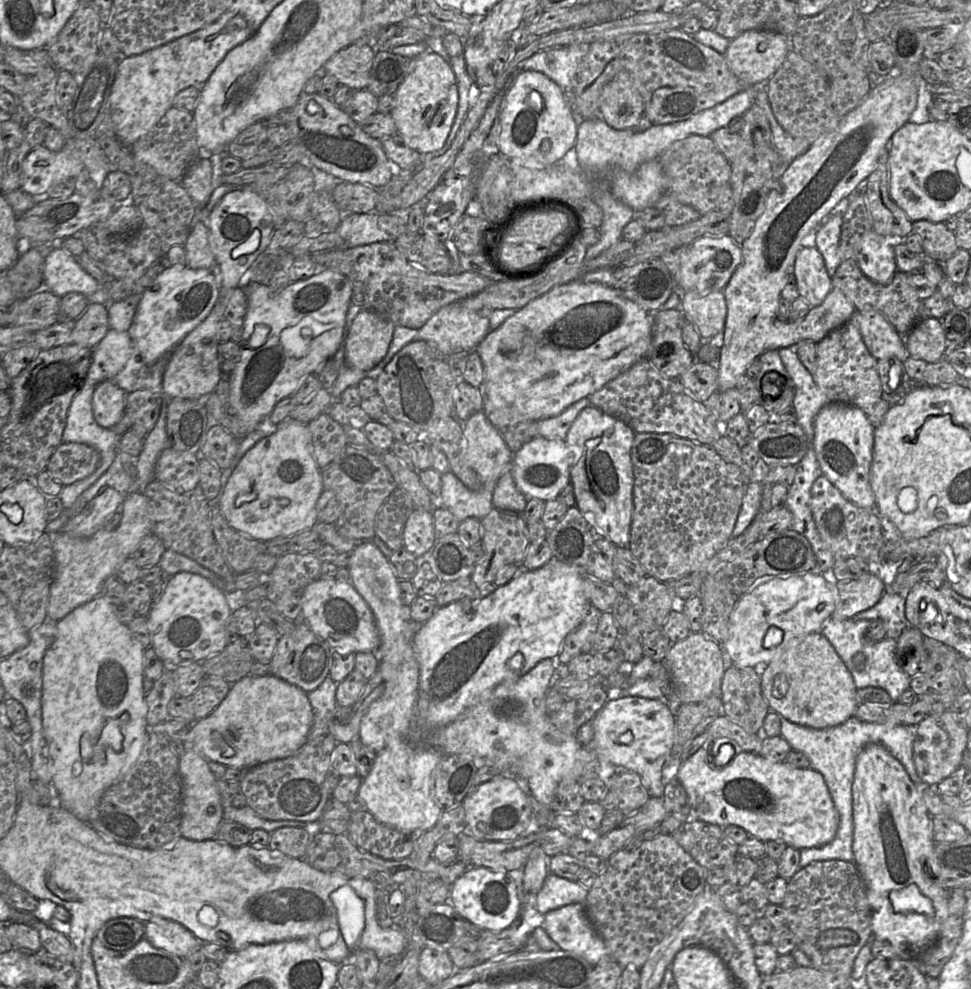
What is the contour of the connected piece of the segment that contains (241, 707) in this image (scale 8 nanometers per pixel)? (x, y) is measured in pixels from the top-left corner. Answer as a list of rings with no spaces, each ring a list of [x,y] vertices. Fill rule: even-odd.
[[[248,674],[231,685],[227,696],[212,713],[191,725],[184,743],[207,761],[246,771],[262,763],[294,755],[305,744],[313,720],[313,709],[302,689],[272,674],[260,677]]]

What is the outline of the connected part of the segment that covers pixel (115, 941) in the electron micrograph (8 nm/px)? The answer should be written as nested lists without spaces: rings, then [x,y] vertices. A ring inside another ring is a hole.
[[[119,917],[104,923],[96,938],[108,949],[125,951],[143,939],[144,933],[145,923],[134,918]]]

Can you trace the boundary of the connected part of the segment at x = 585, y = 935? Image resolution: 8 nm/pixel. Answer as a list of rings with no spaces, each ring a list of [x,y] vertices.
[[[569,904],[544,916],[543,929],[560,950],[572,952],[593,966],[611,959],[603,940],[589,922],[584,904]]]

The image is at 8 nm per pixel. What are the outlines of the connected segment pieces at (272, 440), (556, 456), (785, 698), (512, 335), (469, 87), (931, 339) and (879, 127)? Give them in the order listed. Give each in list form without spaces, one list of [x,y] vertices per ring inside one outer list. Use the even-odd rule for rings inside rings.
[[[286,420],[282,426],[264,437],[241,458],[225,485],[219,505],[228,524],[246,537],[270,541],[307,530],[318,522],[316,503],[323,491],[321,470],[311,449],[308,424]]]
[[[535,437],[512,455],[510,470],[518,489],[529,498],[544,501],[558,498],[570,483],[570,469],[574,464],[574,453],[565,441]]]
[[[821,633],[799,638],[768,663],[761,680],[762,692],[770,710],[798,725],[815,729],[836,726],[853,716],[859,705],[852,674]]]
[[[578,278],[555,286],[516,310],[476,346],[475,351],[484,366],[484,380],[479,386],[483,404],[486,398],[497,408],[512,406],[530,420],[543,420],[560,414],[647,357],[654,313],[619,296],[605,284],[586,283]]]
[[[463,54],[458,56],[451,56],[451,61],[452,62],[450,65],[457,80],[458,109],[445,145],[438,152],[433,153],[432,156],[439,156],[449,150],[469,110],[476,102],[476,96],[478,96],[478,94],[480,93],[480,90],[477,87],[473,77],[467,71]]]
[[[924,318],[905,337],[910,357],[929,363],[945,357],[947,340],[942,321],[937,318]]]
[[[895,66],[894,73],[873,86],[862,103],[845,115],[836,129],[813,142],[774,183],[763,213],[750,236],[740,245],[742,261],[723,289],[727,315],[717,366],[719,391],[735,388],[748,366],[766,351],[794,347],[804,340],[818,343],[853,319],[855,307],[833,287],[825,300],[811,307],[803,319],[781,321],[778,315],[781,291],[788,276],[792,275],[798,251],[810,245],[811,234],[832,214],[837,204],[861,188],[894,133],[909,121],[917,100],[915,82]]]

